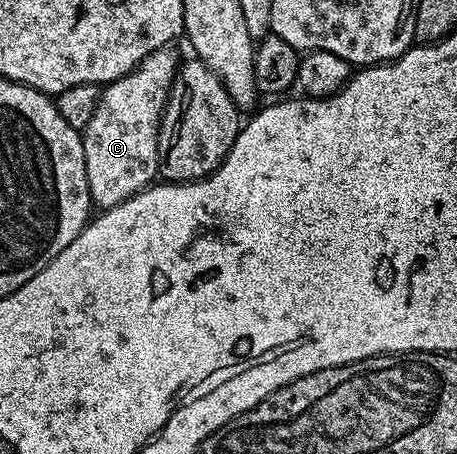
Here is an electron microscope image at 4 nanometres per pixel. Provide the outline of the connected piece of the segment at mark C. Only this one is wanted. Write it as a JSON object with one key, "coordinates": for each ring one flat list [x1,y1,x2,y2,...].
{"coordinates":[[162,47,146,53,128,73,108,82,100,90,93,117,81,133,89,200,96,208,98,205,98,210,116,208,154,184,158,176,157,136,161,115,179,72,179,60,168,51]]}

